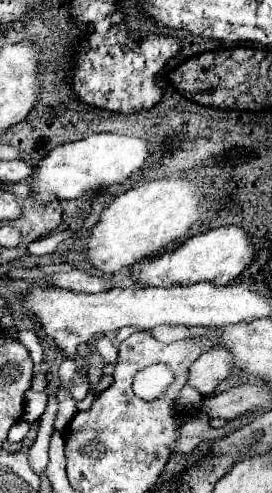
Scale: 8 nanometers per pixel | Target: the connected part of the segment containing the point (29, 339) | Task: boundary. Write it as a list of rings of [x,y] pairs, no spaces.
[[[32,331],[18,332],[20,342],[29,350],[33,359],[33,374],[36,375],[43,361],[41,341]]]

